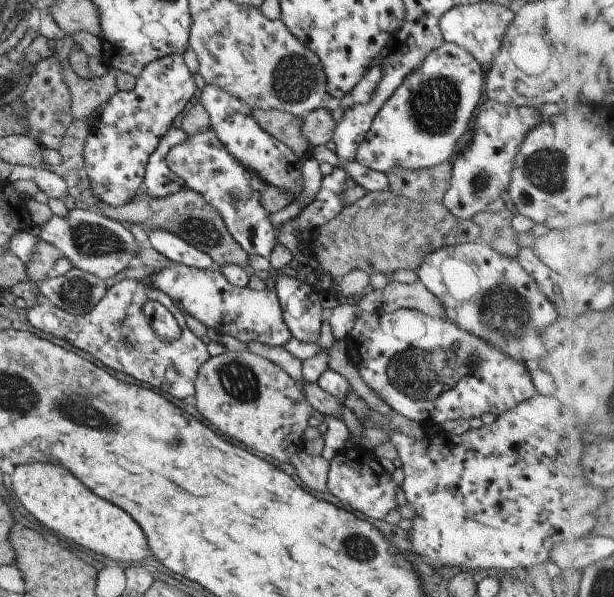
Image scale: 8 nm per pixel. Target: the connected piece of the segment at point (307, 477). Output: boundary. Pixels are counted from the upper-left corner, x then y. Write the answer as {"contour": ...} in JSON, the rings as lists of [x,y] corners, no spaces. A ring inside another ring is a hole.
{"contour":[[[299,451],[291,455],[291,463],[297,469],[301,482],[315,492],[327,490],[328,468],[330,462],[322,455],[309,455],[306,451]]]}

